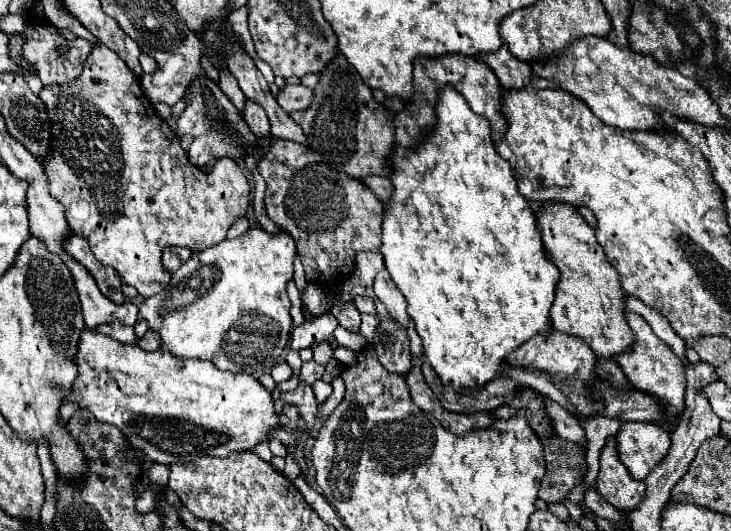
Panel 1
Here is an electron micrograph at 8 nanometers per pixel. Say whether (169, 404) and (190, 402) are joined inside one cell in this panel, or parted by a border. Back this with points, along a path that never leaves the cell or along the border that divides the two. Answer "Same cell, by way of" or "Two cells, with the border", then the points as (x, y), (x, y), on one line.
Same cell, by way of (180, 403)

